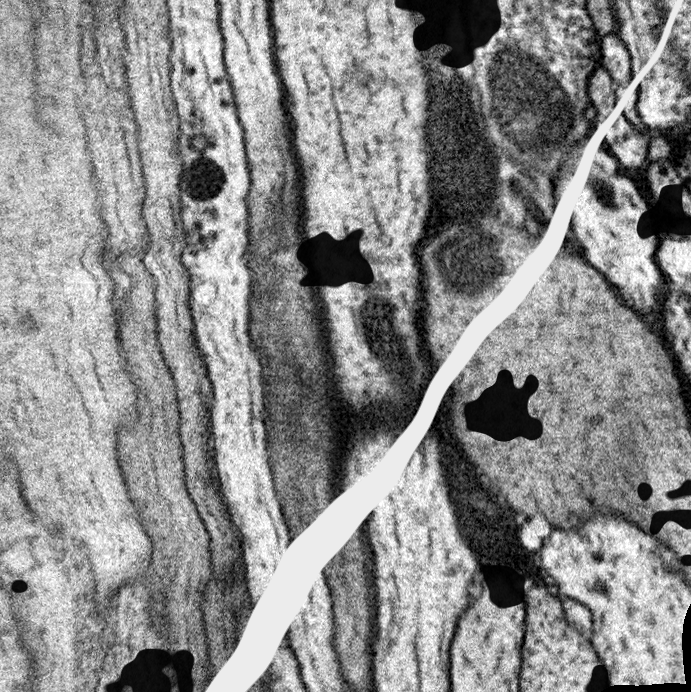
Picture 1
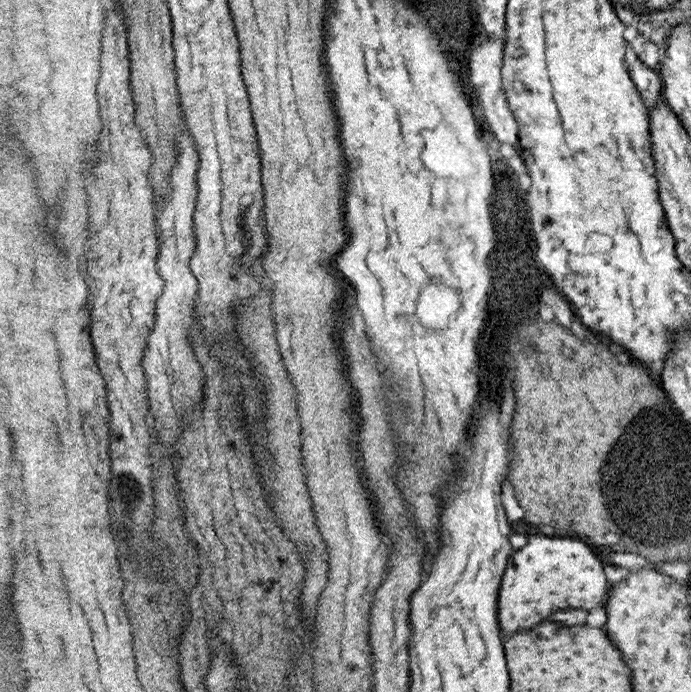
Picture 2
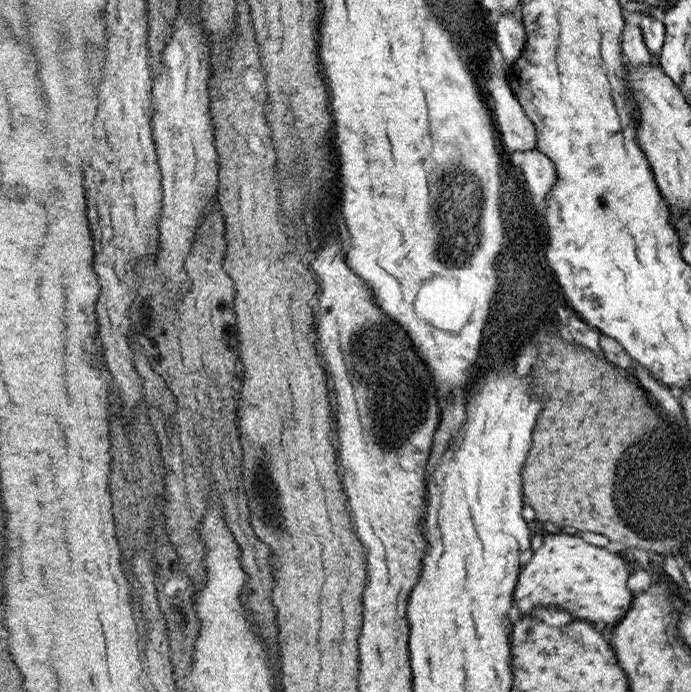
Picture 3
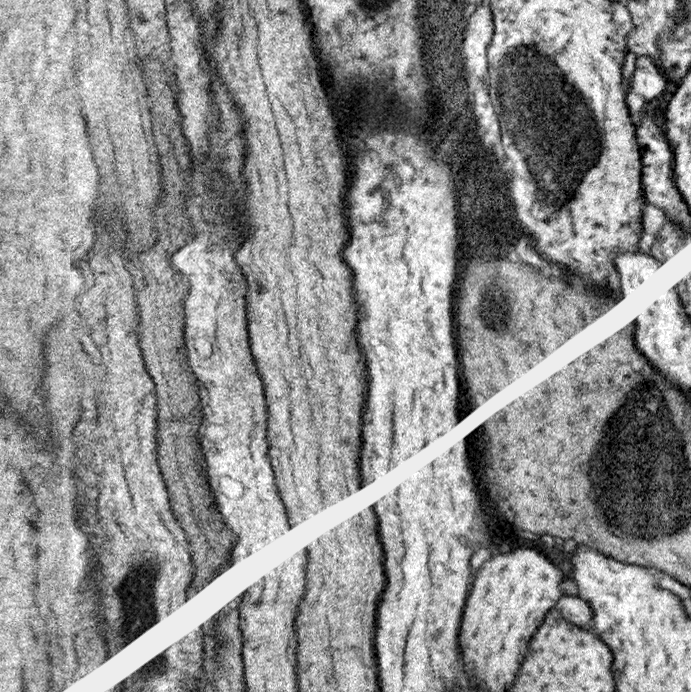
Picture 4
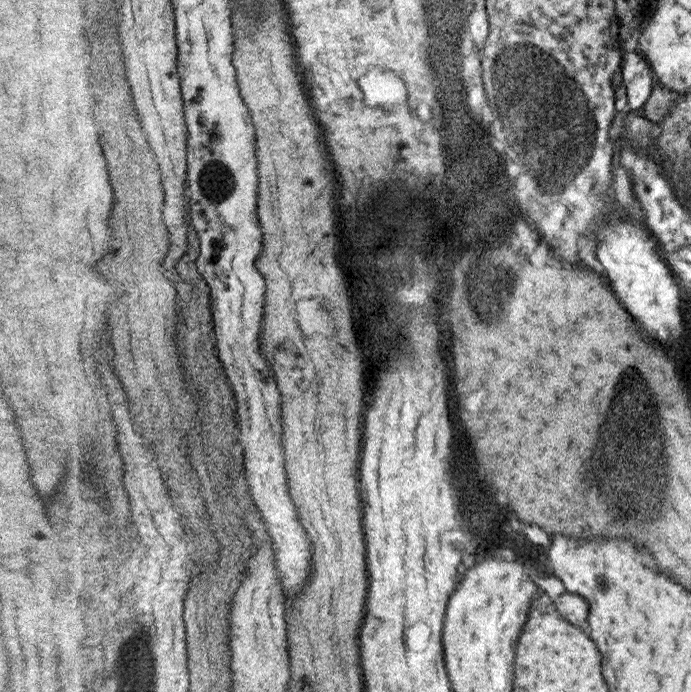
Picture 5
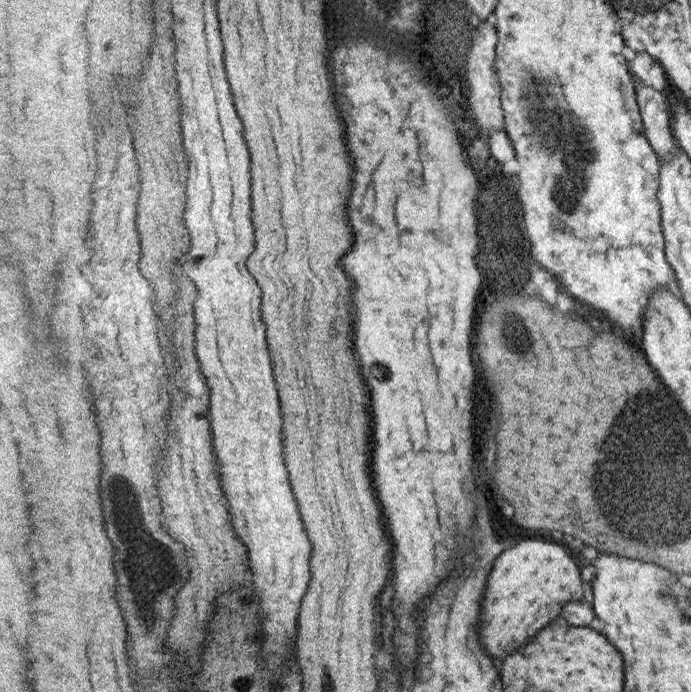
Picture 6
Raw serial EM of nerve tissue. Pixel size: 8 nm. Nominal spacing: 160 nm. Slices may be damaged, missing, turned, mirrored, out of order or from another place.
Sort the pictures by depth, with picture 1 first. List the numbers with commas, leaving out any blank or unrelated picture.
1, 5, 4, 6, 2, 3

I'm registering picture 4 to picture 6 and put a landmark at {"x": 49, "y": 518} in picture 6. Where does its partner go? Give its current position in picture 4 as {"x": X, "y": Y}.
{"x": 41, "y": 507}

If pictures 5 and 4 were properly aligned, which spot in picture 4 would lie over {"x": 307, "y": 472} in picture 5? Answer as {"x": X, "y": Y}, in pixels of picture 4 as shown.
{"x": 302, "y": 465}

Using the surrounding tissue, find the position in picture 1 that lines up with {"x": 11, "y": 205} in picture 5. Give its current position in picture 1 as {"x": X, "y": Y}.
{"x": 3, "y": 200}

